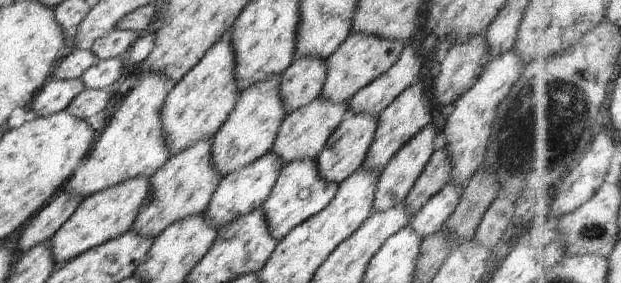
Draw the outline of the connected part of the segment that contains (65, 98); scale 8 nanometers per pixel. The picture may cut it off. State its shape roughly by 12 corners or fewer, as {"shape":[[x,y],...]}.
{"shape":[[52,79],[31,98],[39,117],[66,110],[85,89],[80,79]]}

